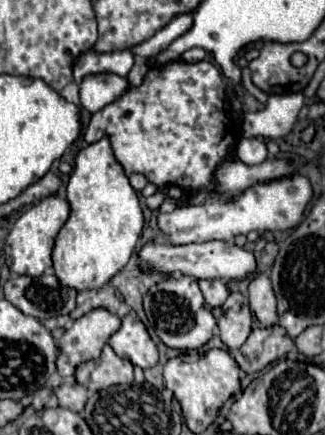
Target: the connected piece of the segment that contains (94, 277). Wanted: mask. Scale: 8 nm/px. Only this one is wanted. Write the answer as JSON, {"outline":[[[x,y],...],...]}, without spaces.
{"outline":[[[101,139],[77,153],[75,169],[67,183],[67,201],[71,215],[57,235],[53,249],[53,269],[61,285],[89,291],[101,289],[131,259],[143,229],[143,211],[135,189],[115,161],[111,145]]]}

